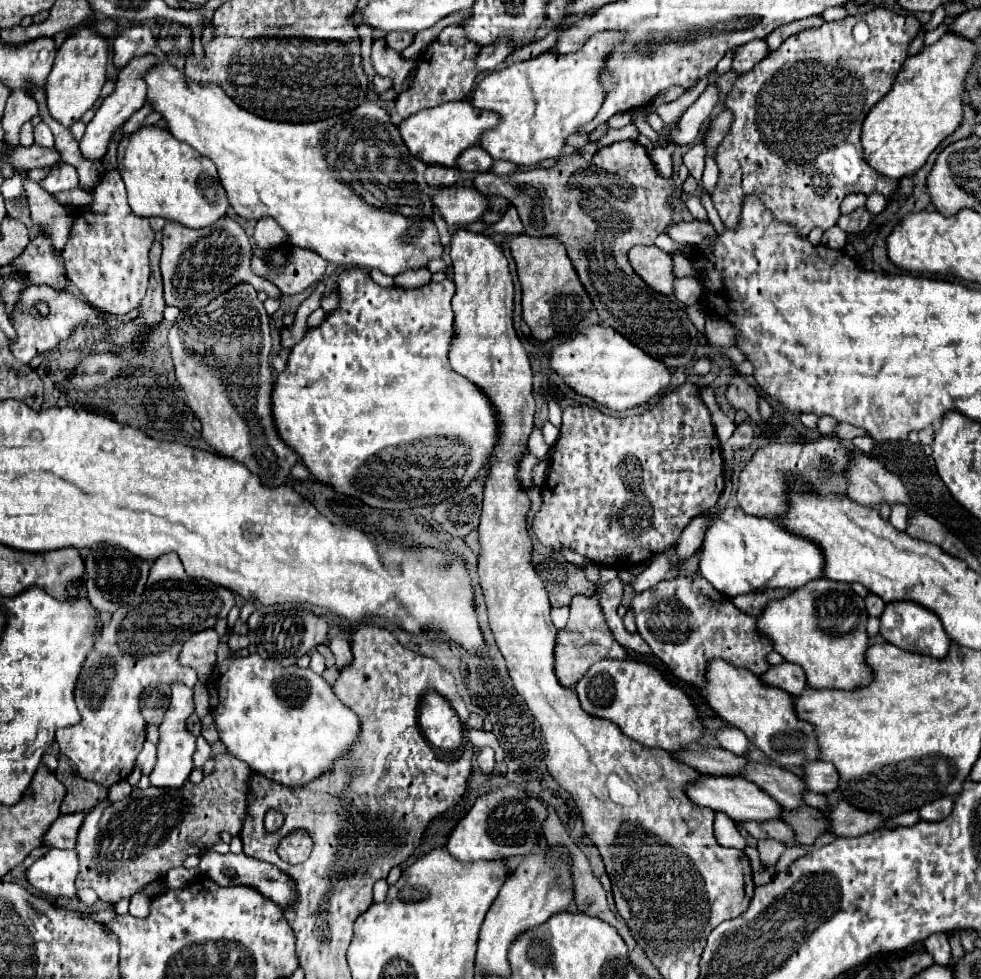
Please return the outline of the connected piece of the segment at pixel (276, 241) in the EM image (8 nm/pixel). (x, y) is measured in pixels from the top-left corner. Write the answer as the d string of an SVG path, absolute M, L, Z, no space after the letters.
M263 218L263 220L257 222L253 238L255 238L259 248L281 246L281 240L285 240L285 232L283 232L283 228L279 228L279 224L275 220Z

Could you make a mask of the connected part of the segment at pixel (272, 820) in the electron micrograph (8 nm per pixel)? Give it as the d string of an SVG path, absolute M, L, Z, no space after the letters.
M269 810L267 814L265 814L265 828L269 830L269 832L277 832L281 826L283 826L283 814L279 812L279 810Z

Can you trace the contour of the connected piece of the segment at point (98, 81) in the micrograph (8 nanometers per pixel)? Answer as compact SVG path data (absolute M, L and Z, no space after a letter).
M81 26L75 36L67 38L55 56L55 64L47 76L47 108L53 120L71 128L95 104L105 84L105 68L109 60L107 38L97 36L89 26Z

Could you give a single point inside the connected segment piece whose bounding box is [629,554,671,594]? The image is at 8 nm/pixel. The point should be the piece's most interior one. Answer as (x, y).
(658, 570)

